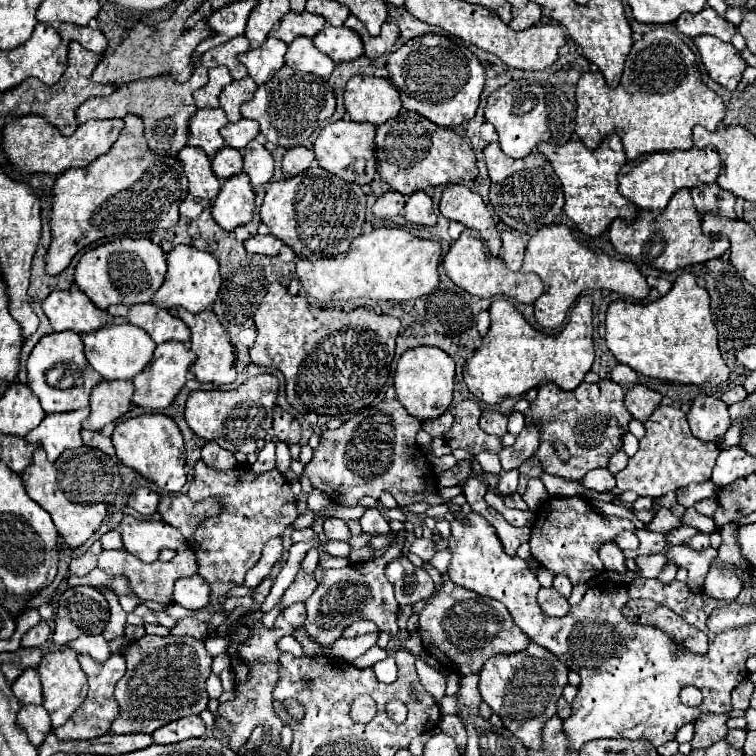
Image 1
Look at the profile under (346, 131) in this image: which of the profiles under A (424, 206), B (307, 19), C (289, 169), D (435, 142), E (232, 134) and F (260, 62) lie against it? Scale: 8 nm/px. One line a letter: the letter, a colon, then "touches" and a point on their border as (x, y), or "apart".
A: apart
B: apart
C: touches (313, 153)
D: touches (374, 151)
E: apart
F: apart

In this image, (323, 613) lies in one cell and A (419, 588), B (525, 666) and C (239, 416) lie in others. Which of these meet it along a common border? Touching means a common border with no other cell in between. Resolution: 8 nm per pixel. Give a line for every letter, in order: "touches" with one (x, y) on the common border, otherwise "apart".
A: touches (390, 581)
B: apart
C: apart

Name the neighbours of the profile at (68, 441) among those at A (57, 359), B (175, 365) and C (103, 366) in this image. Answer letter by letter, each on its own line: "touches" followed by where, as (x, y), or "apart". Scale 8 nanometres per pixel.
A: touches (68, 411)
B: apart
C: apart

